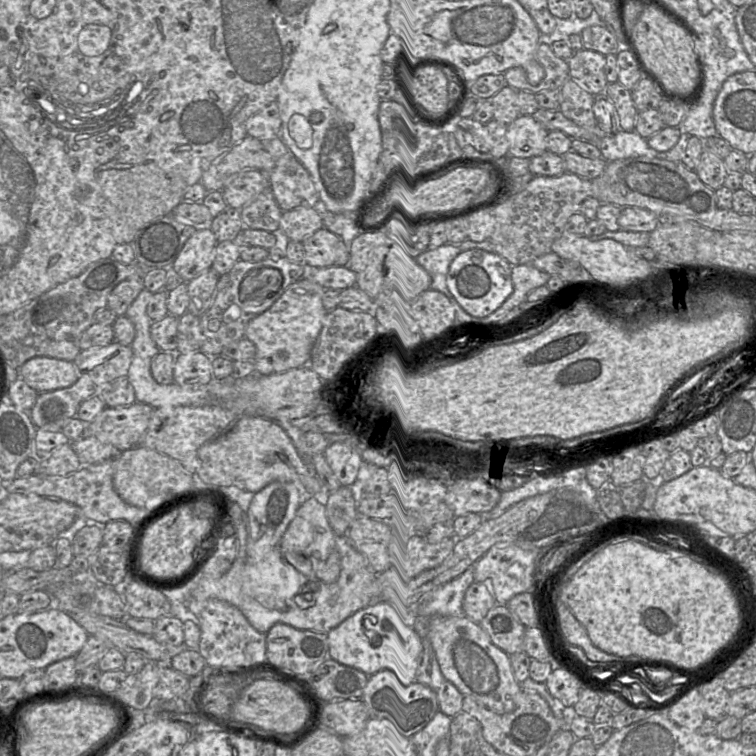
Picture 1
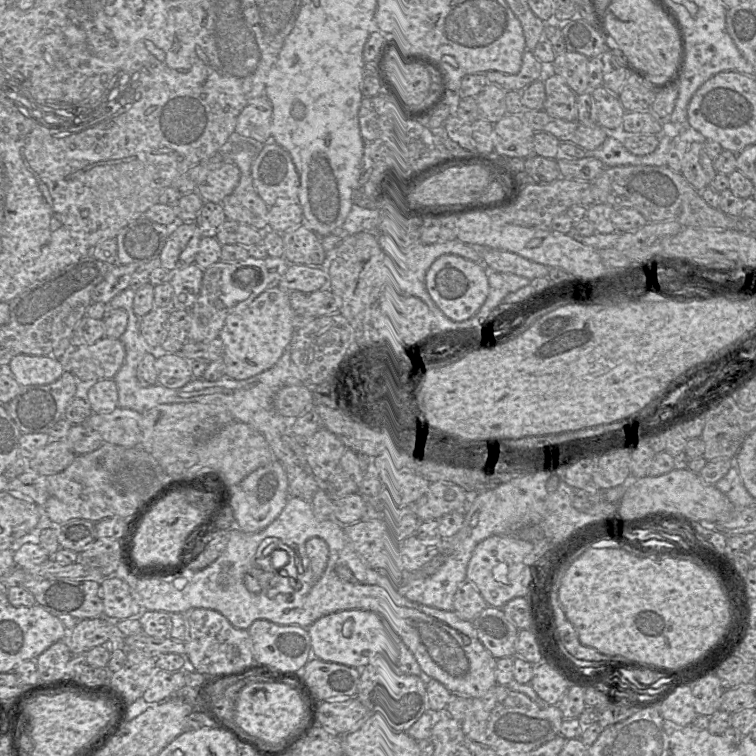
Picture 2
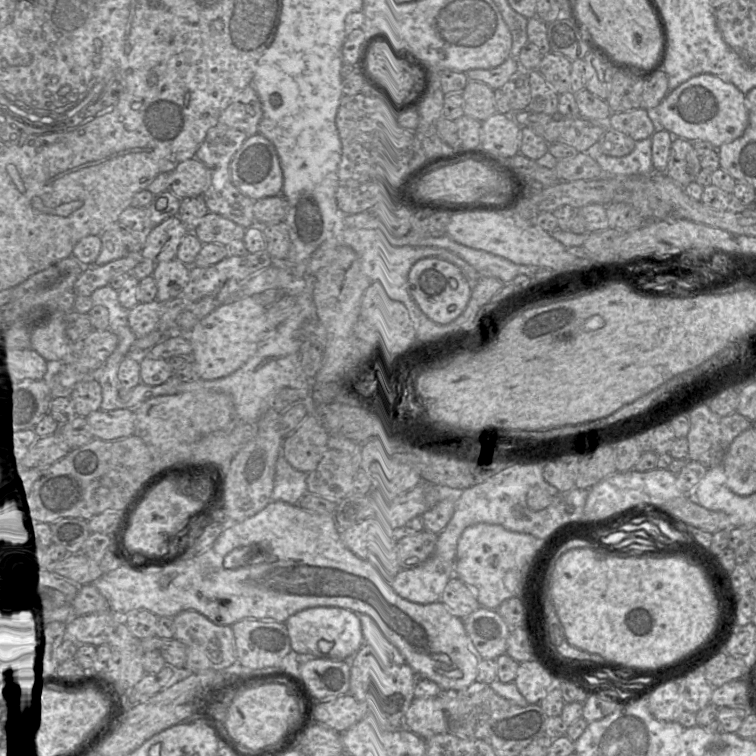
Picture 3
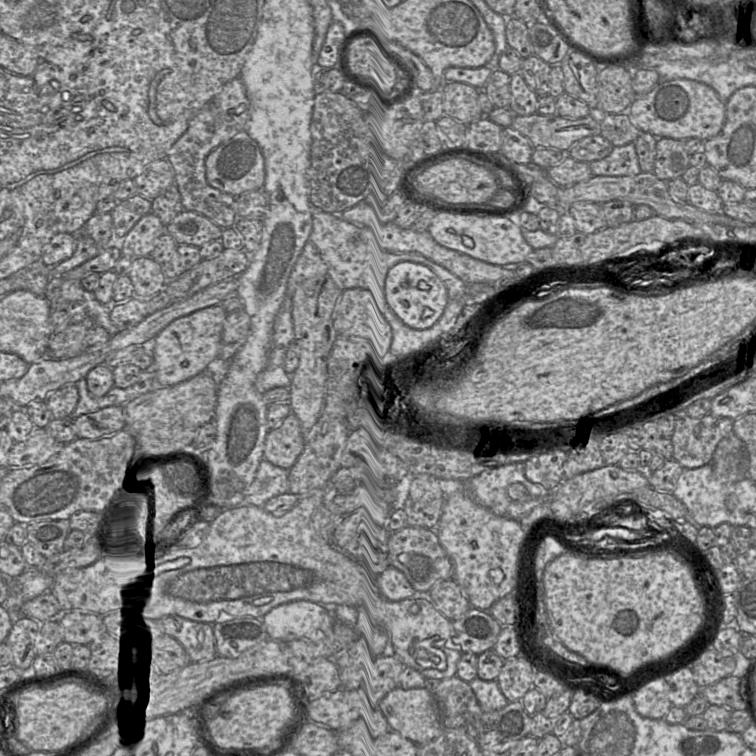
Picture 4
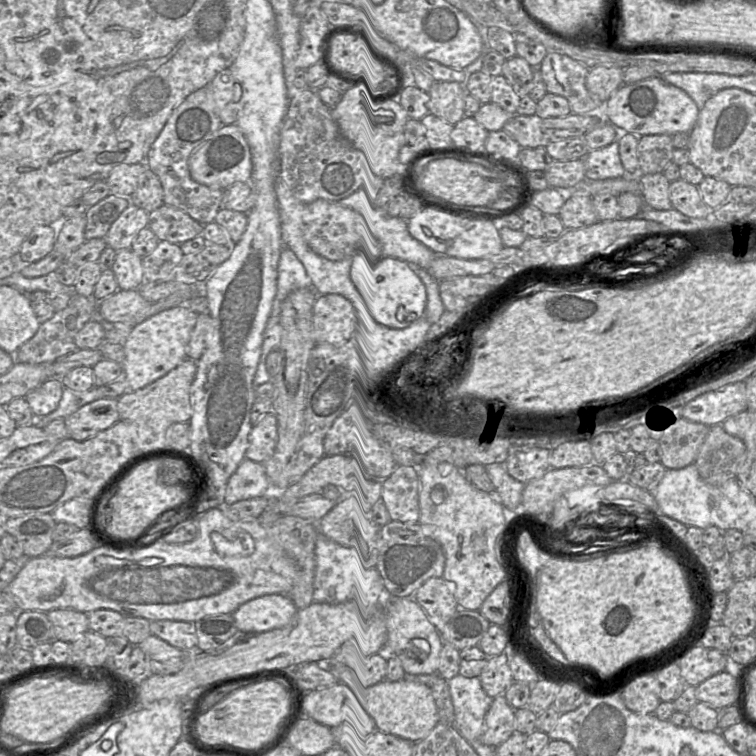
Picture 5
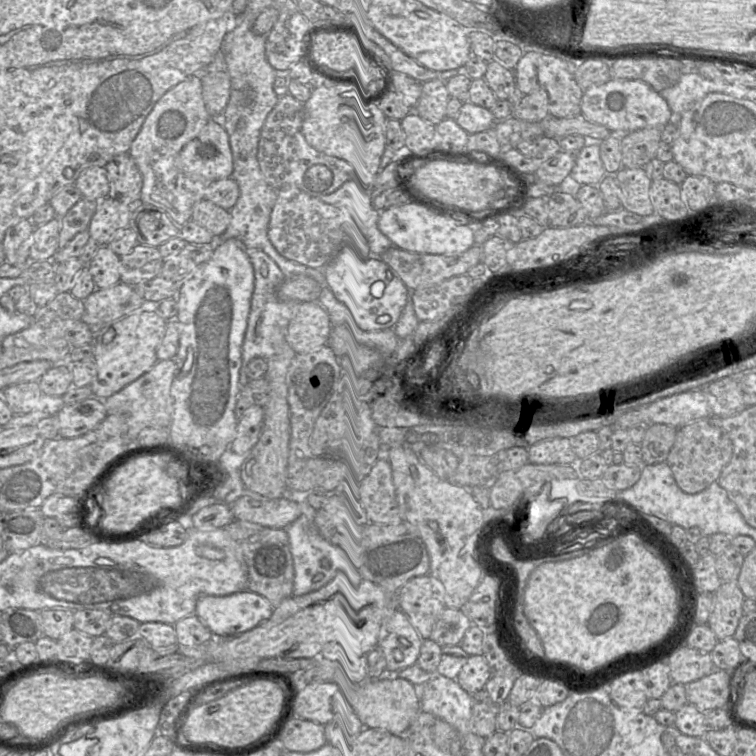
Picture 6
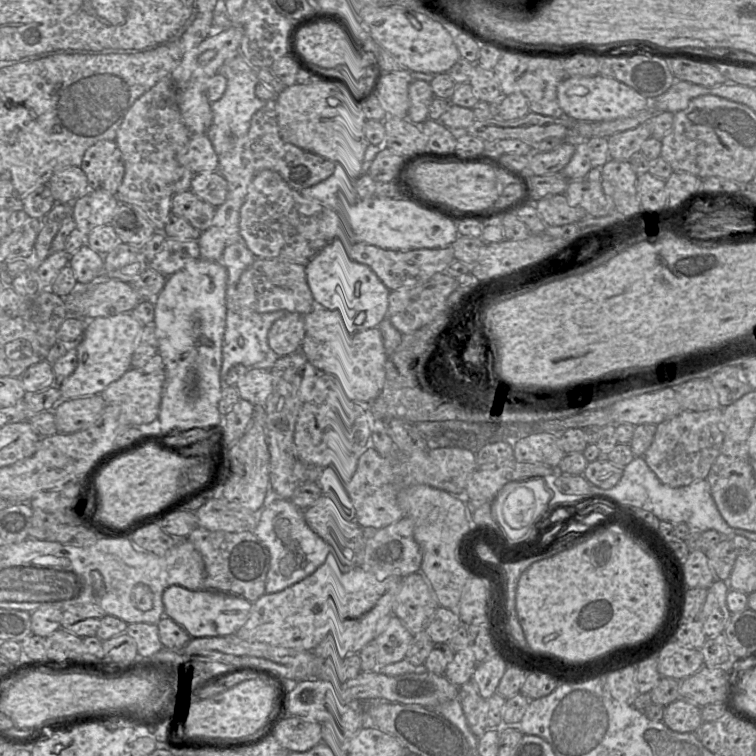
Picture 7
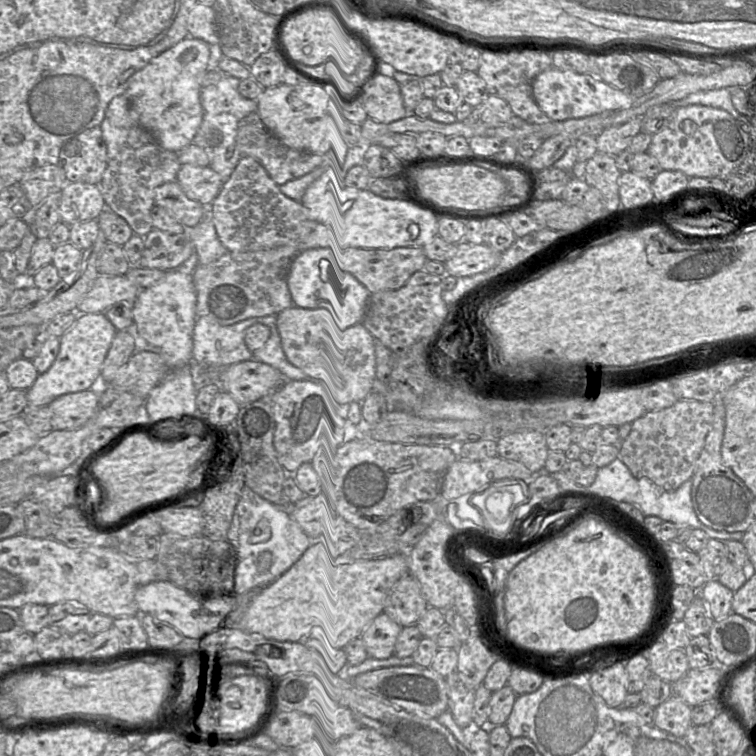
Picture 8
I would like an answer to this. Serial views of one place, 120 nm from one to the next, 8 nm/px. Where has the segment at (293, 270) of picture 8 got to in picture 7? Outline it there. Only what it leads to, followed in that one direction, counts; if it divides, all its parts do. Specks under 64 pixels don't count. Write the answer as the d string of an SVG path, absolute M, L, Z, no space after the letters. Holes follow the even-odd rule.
M340 239L327 244L305 266L307 283L317 306L338 311L351 333L378 327L387 317L390 290L368 266L351 260Z

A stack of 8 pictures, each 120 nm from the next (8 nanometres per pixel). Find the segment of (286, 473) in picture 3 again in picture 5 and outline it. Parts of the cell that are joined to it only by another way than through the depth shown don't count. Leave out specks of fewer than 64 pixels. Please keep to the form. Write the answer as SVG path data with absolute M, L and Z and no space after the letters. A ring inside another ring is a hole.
M245 458L228 480L224 504L256 497L274 499L279 492L273 488L263 464Z

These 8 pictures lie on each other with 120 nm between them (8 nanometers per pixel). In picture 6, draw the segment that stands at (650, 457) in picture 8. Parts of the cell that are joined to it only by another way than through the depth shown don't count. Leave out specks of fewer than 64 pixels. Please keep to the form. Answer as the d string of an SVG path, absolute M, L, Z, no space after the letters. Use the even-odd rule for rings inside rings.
M699 419L678 428L675 442L666 458L679 488L689 494L696 494L716 482L733 454L733 443L724 431L709 419Z

